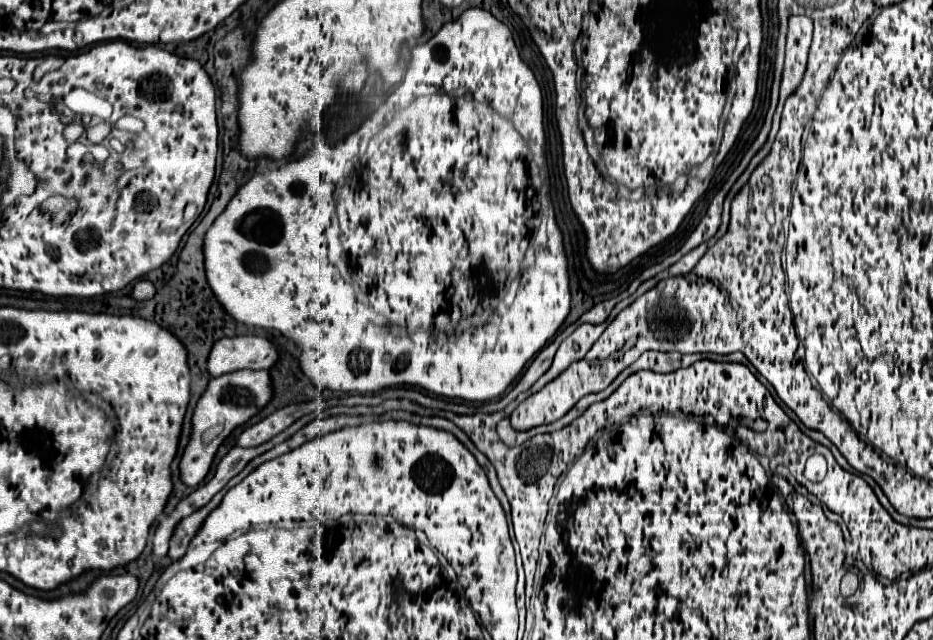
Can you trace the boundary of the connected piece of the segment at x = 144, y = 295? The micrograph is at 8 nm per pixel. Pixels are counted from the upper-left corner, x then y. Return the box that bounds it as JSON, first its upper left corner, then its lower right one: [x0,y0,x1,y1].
[133,279,155,301]

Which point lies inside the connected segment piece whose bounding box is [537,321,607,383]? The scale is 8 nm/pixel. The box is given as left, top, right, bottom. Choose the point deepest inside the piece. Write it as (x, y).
(574, 348)

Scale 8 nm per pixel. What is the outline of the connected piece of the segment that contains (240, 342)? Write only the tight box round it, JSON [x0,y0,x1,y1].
[207,335,279,377]

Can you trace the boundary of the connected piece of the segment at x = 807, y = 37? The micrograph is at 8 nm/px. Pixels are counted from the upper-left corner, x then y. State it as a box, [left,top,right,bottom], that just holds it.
[779,15,813,107]

